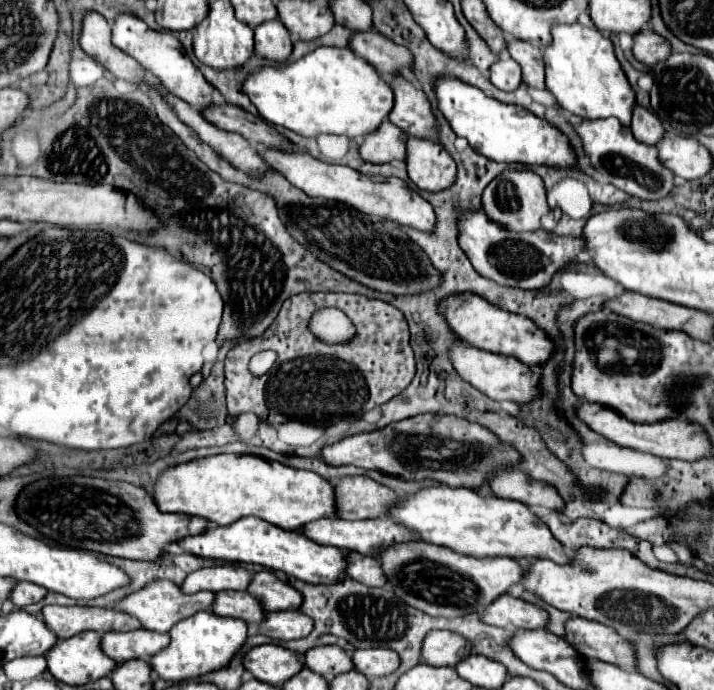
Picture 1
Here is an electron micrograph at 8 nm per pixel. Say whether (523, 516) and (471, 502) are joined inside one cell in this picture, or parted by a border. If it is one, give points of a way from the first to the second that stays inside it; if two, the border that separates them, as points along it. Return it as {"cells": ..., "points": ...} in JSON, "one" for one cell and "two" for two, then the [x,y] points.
{"cells":"one","points":[[521,519],[513,514]]}

